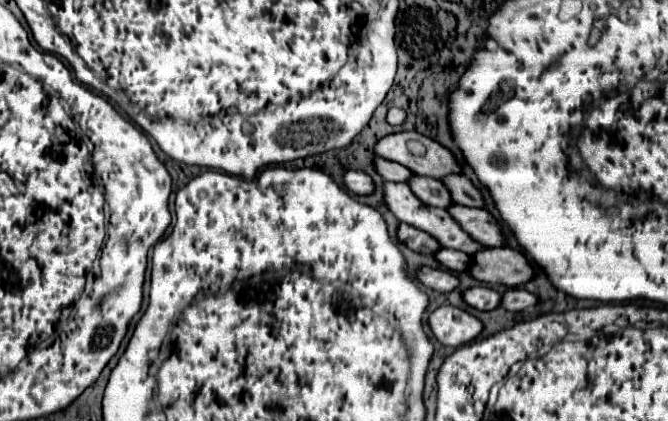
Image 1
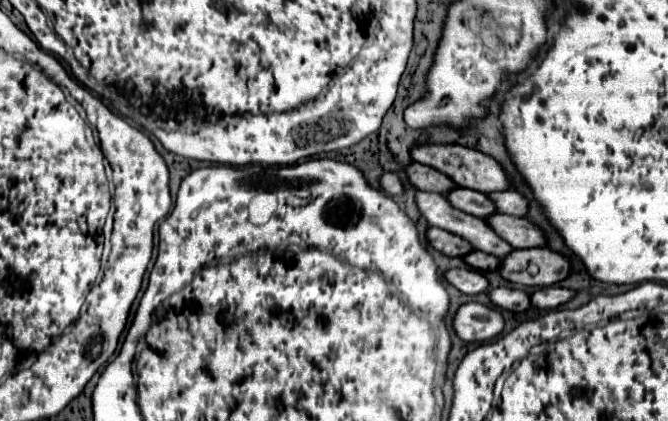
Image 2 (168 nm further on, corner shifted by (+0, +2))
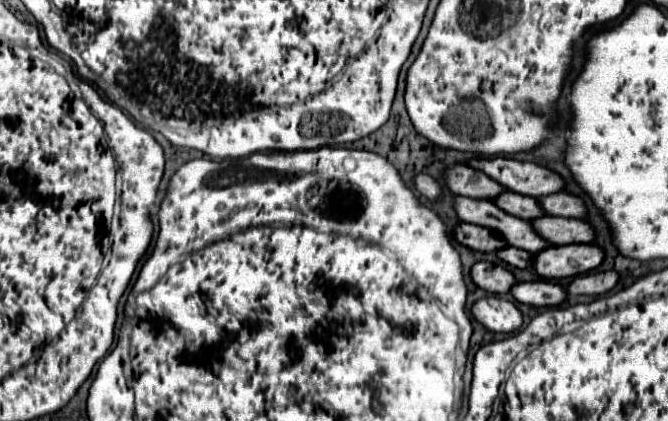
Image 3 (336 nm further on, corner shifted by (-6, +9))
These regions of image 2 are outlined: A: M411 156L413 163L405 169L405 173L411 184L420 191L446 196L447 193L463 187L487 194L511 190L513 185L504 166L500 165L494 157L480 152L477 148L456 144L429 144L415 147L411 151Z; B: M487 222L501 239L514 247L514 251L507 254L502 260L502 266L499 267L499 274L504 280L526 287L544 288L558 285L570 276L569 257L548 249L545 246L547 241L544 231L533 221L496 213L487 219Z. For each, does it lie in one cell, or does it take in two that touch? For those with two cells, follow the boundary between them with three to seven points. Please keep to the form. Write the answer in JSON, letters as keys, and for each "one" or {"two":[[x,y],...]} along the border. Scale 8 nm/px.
{"A":{"two":[[413,162],[417,161],[433,166],[444,172],[459,186]]},"B":{"two":[[545,246],[516,248],[514,250]]}}

